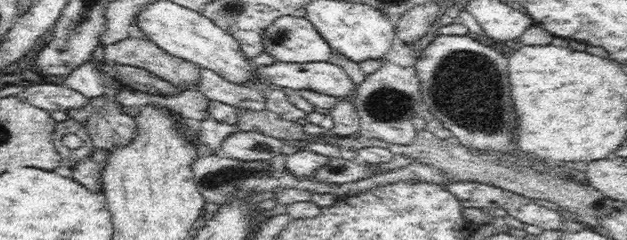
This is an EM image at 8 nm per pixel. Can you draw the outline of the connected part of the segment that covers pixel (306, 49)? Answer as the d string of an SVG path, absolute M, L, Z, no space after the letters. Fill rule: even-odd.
M278 16L262 36L264 50L282 62L326 62L330 45L304 16Z

